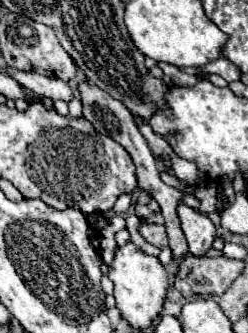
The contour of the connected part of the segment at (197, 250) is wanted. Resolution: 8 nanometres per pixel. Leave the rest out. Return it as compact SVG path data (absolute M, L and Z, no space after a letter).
M183 203L177 209L179 219L181 219L181 229L187 237L189 243L189 253L195 257L203 257L211 247L215 239L215 225L211 219L191 207L185 207Z

